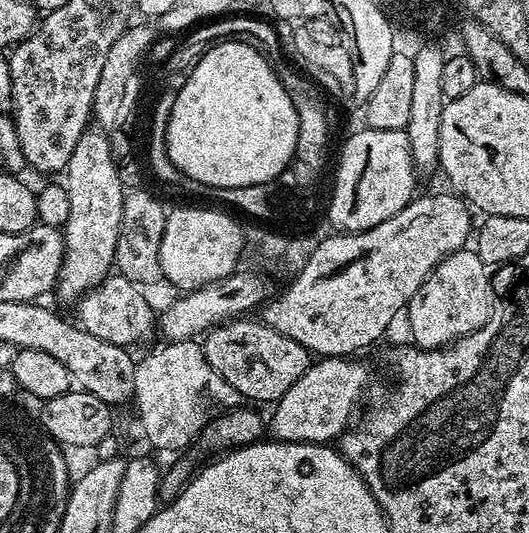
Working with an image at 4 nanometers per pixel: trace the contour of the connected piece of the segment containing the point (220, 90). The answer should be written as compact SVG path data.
M220 40L202 53L203 59L195 67L190 67L169 115L167 152L170 160L187 180L212 186L215 192L221 188L271 184L295 157L298 120L293 100L289 100L288 93L282 88L276 70L268 64L265 56L261 56L261 52L249 48L249 44Z

